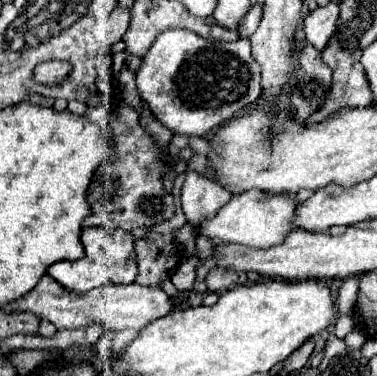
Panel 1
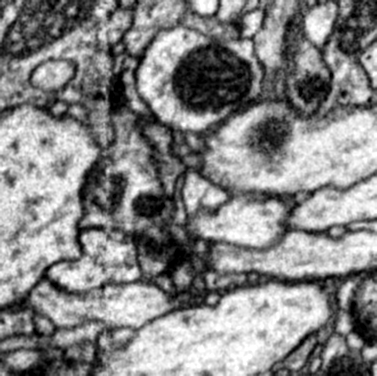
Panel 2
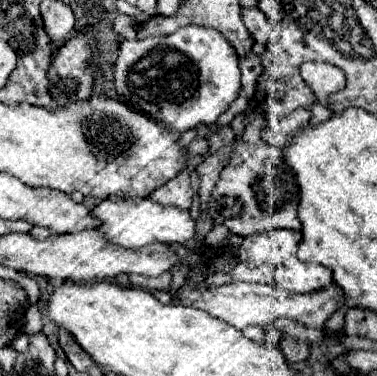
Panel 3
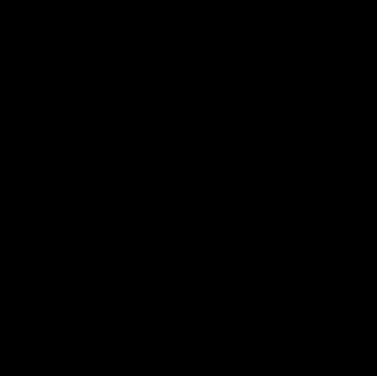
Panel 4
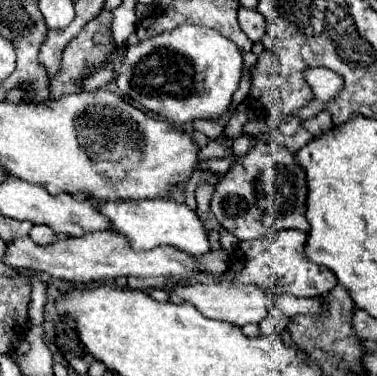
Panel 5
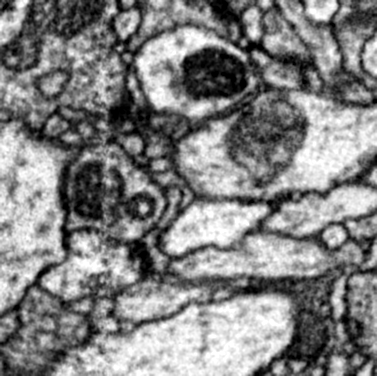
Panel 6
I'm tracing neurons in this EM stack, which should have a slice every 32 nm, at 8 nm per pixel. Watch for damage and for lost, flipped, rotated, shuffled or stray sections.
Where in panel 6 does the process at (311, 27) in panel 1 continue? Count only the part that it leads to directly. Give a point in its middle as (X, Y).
(320, 7)

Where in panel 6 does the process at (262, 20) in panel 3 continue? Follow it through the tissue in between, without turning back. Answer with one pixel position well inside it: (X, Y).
(127, 22)

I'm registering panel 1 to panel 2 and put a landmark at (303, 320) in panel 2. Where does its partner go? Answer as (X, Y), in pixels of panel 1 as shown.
(303, 320)

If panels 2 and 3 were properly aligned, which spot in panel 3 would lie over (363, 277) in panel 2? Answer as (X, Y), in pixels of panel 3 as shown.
(13, 277)

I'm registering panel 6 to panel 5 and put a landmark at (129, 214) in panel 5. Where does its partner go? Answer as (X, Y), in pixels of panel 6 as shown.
(247, 214)

